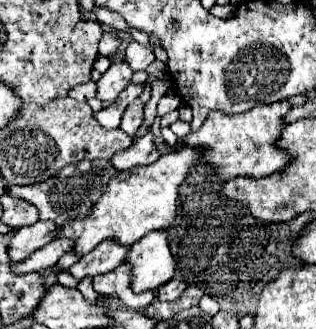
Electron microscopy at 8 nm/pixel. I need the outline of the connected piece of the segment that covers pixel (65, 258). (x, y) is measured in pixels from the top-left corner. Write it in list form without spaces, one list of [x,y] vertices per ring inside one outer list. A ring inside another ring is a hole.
[[[69,251],[60,258],[60,260],[57,262],[57,264],[52,267],[52,270],[54,270],[56,272],[60,272],[65,269],[69,269],[70,266],[72,266],[73,264],[78,262],[78,260],[80,260],[80,257],[78,255],[74,254],[73,251]]]

